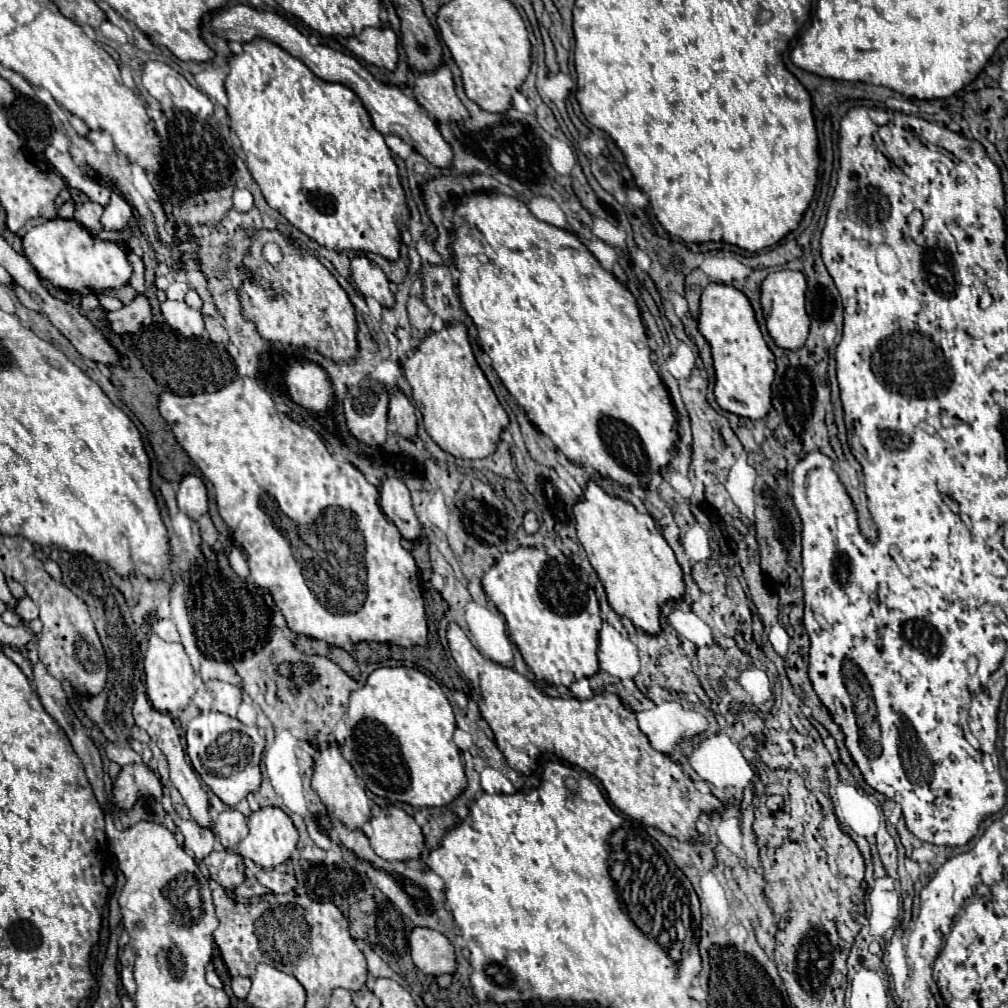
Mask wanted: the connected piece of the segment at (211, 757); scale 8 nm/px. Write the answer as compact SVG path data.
M200 713L188 725L188 755L204 779L204 783L230 807L238 805L248 793L260 787L260 757L264 751L264 737L258 727L248 727L224 713Z

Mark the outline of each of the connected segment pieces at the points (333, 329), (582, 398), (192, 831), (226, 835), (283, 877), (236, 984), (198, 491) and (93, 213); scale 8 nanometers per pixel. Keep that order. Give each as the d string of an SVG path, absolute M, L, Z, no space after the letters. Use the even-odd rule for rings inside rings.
M262 229L254 233L254 243L244 259L244 267L256 277L256 281L248 281L240 289L242 309L246 319L256 323L264 339L316 349L338 363L350 363L354 359L358 349L354 305L336 277L316 257L308 255L290 237ZM268 241L276 243L282 251L282 261L278 265L270 265L262 257L262 247Z
M472 193L472 195L466 195L466 199L468 203L458 205L454 209L452 251L454 251L456 267L460 269L458 289L460 289L460 301L466 313L474 319L478 327L480 347L492 359L494 371L500 375L504 387L512 393L516 403L526 411L528 419L538 427L538 431L542 431L556 445L556 449L562 451L572 463L580 467L592 467L602 477L612 479L614 483L624 485L624 487L646 487L650 483L650 477L660 473L672 461L674 443L676 443L676 431L672 429L674 429L676 417L674 417L668 389L662 383L662 377L658 375L650 359L652 351L648 347L646 329L644 329L634 295L628 289L624 289L622 283L596 261L596 257L588 251L588 247L576 235L536 219L520 199L506 197L506 195L486 195L486 193Z
M194 819L178 821L178 827L180 827L180 833L184 835L184 845L186 845L186 849L194 855L196 861L204 859L210 851L214 851L216 835L214 835L212 829L200 827Z
M228 809L220 815L216 815L214 827L216 827L222 847L226 847L226 849L234 849L248 835L246 817L236 809Z
M278 869L258 871L256 879L260 885L268 887L272 893L288 893L296 887L296 879L284 871L278 871Z
M232 977L230 983L232 983L232 991L234 991L234 995L238 999L244 999L248 995L248 991L250 991L250 979L246 979L246 977Z
M186 475L182 479L178 487L178 505L180 505L180 511L194 521L198 521L208 511L206 487L198 477Z
M88 203L88 205L82 205L78 207L76 211L76 221L88 229L88 231L100 231L100 215L102 215L102 205L98 203Z

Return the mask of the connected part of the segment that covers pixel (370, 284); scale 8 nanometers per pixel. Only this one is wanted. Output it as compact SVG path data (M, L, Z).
M364 255L352 259L352 279L364 297L374 297L382 307L394 307L394 293L388 277Z

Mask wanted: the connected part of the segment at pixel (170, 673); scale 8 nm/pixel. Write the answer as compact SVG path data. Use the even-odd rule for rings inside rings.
M152 633L144 657L144 671L146 671L146 695L152 707L156 707L156 711L178 713L188 705L190 697L194 695L194 671L182 643L166 643Z

